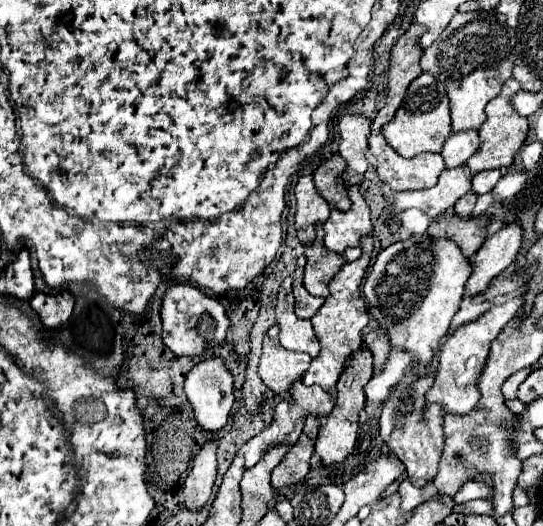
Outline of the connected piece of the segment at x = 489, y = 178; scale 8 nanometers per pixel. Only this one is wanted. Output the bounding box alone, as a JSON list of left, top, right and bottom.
[470,169,500,195]

